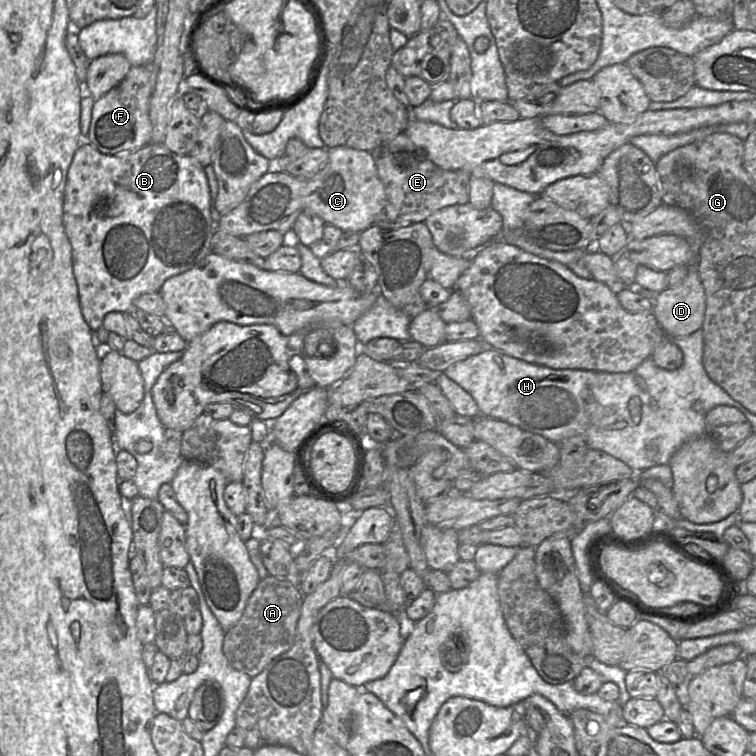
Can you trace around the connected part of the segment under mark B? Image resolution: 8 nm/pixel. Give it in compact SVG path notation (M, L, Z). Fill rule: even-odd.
M87 137L79 146L69 167L64 191L63 225L72 248L73 273L78 286L82 315L92 331L102 327L103 319L111 311L134 314L134 300L142 294L159 292L170 277L186 272L212 252L212 237L216 223L210 213L210 194L204 168L189 155L173 153L162 143L147 144L126 154L105 155L89 143Z

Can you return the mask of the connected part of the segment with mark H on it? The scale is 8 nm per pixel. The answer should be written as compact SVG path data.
M701 328L688 336L671 339L683 352L683 364L676 370L660 368L651 357L629 372L553 369L485 347L479 354L451 364L443 373L474 398L481 415L508 422L557 444L572 436L580 436L590 449L602 450L626 463L635 472L641 472L653 466L669 464L673 454L684 443L707 436L705 417L712 408L718 405L741 406L705 371Z

